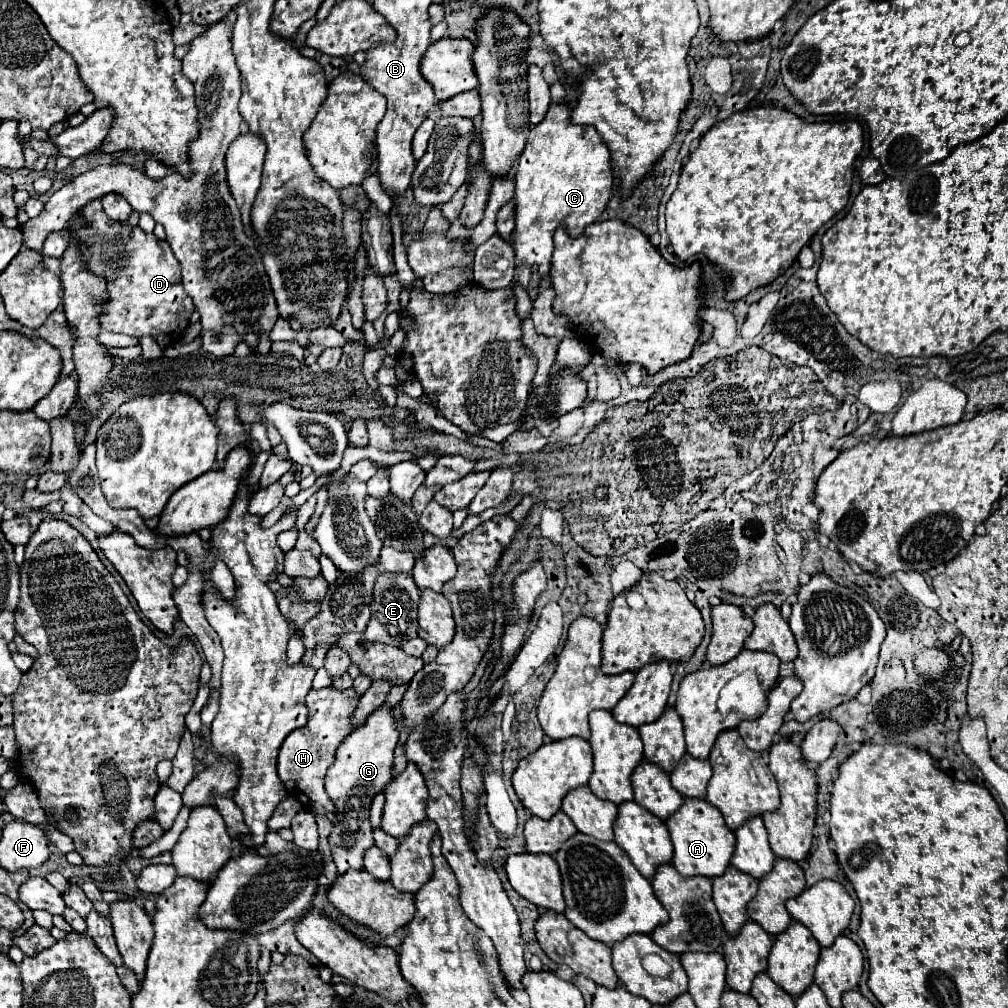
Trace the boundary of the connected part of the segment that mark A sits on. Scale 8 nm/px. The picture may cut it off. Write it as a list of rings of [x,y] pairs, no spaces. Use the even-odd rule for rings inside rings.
[[[683,799],[679,811],[675,811],[665,823],[675,847],[671,863],[683,877],[715,877],[725,873],[735,849],[735,833],[725,827],[727,823],[715,805],[707,803],[705,799]]]

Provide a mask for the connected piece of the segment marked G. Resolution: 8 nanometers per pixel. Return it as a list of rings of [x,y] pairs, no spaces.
[[[379,707],[365,721],[363,727],[355,729],[345,741],[337,747],[335,763],[329,767],[325,775],[325,791],[335,803],[335,823],[329,835],[329,847],[333,861],[339,873],[349,869],[363,869],[363,853],[373,847],[373,827],[369,823],[369,807],[375,793],[383,791],[391,781],[391,765],[393,751],[399,739],[399,731],[395,727],[395,719],[389,709]]]

